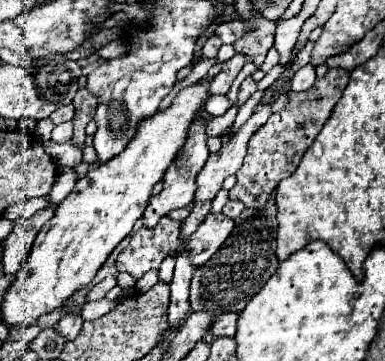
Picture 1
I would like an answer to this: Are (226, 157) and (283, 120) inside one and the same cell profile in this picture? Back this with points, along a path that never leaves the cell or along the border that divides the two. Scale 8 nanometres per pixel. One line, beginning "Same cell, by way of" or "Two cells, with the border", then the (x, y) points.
Two cells, with the border (236, 175), (239, 168), (243, 165), (251, 136), (261, 126), (264, 126), (274, 113)

